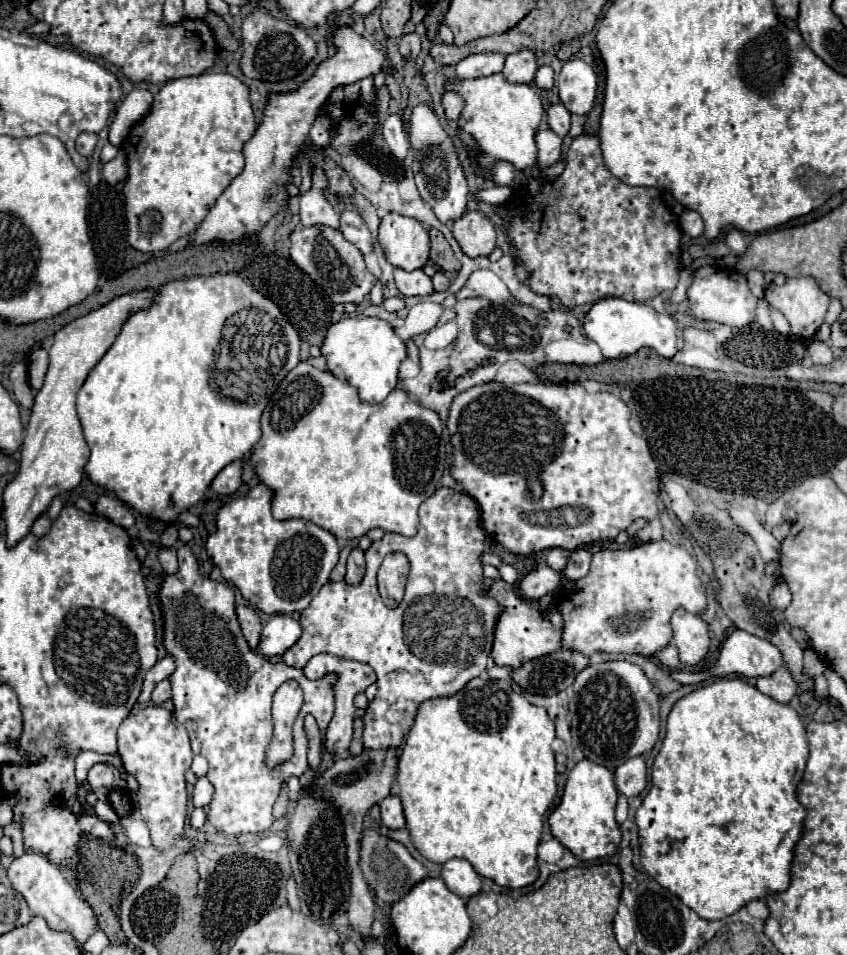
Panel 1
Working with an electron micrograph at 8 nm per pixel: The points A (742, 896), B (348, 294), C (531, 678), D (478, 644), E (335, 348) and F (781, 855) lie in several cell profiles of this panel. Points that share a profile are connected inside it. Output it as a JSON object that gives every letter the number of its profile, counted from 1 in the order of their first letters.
{"A":1,"B":2,"C":3,"D":4,"E":5,"F":1}

